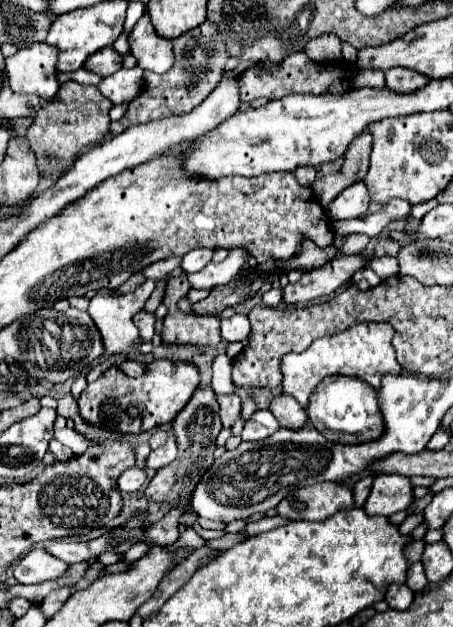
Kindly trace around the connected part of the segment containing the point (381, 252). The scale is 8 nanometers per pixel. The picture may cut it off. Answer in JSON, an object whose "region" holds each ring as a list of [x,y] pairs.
{"region":[[[384,237],[384,239],[380,239],[378,241],[378,245],[376,245],[376,255],[378,257],[384,257],[384,255],[396,255],[398,253],[398,249],[400,249],[400,243],[398,241],[392,241],[390,237]]]}

